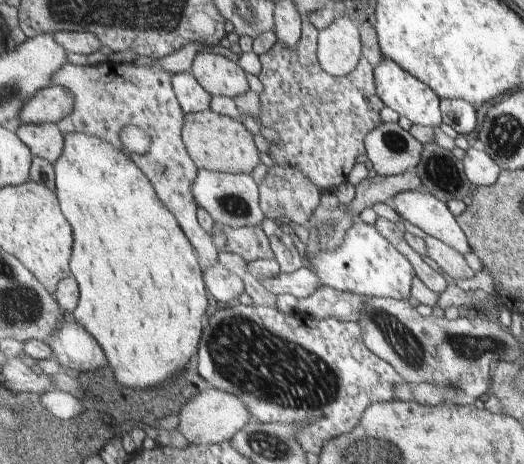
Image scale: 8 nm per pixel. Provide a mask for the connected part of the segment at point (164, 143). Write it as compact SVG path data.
M152 59L152 66L138 66L132 63L103 62L94 67L83 67L66 63L53 77L53 84L64 86L75 98L73 113L62 119L57 127L66 137L69 134L84 133L105 140L116 150L122 150L120 133L128 125L141 126L152 137L152 151L144 156L135 156L141 171L153 183L158 198L181 223L182 230L193 243L202 268L218 264L220 249L212 243L212 237L205 231L197 216L200 208L193 195L193 182L199 175L199 168L190 156L183 139L185 111L181 109L173 91L173 75L159 67L159 59Z

